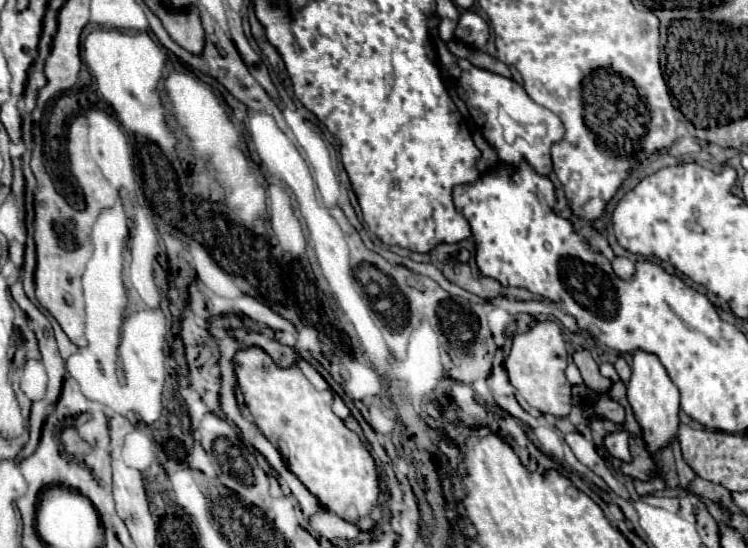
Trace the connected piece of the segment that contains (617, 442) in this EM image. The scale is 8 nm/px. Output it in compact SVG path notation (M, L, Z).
M622 429L622 431L616 431L616 433L606 435L604 445L606 445L606 449L610 451L612 457L622 459L622 461L630 461L632 457L630 457L630 449L628 449L628 439L630 439L628 431Z

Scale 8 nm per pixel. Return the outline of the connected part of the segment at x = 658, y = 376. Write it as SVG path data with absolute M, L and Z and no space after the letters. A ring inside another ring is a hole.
M636 351L634 363L632 363L632 377L628 383L628 401L632 405L632 411L636 415L636 421L642 427L642 437L646 441L648 451L654 455L656 451L666 449L674 439L676 431L680 427L678 419L678 389L670 381L664 365L658 361L656 355Z

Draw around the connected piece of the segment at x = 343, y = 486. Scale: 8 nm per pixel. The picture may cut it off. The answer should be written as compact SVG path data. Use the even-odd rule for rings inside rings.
M260 347L238 351L234 355L234 371L254 423L282 453L286 467L304 487L348 523L358 523L358 517L368 515L378 503L378 471L360 437L334 415L332 393L318 391L298 367L276 367L272 357Z

